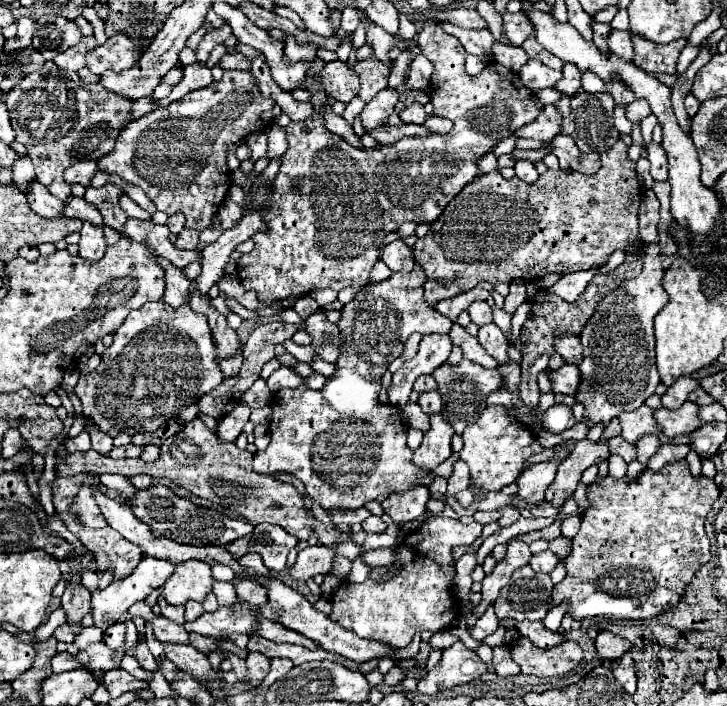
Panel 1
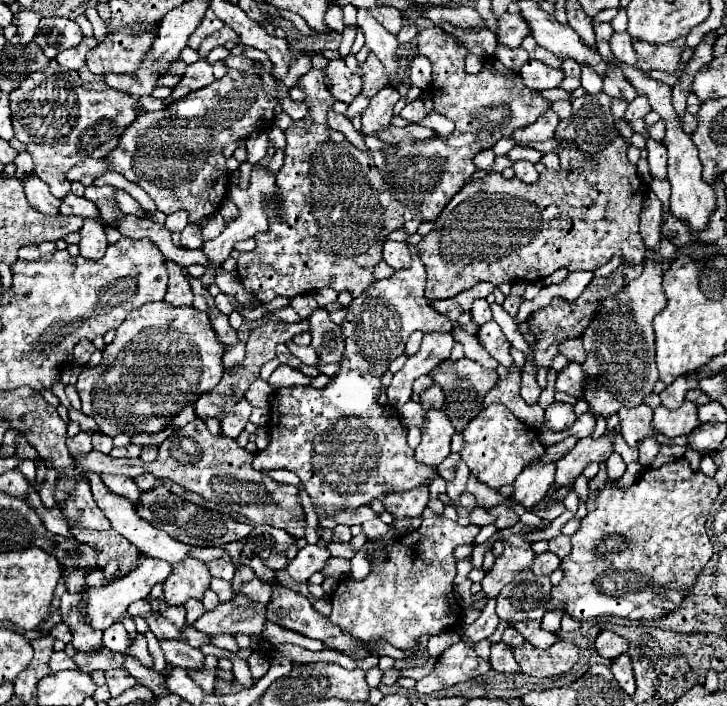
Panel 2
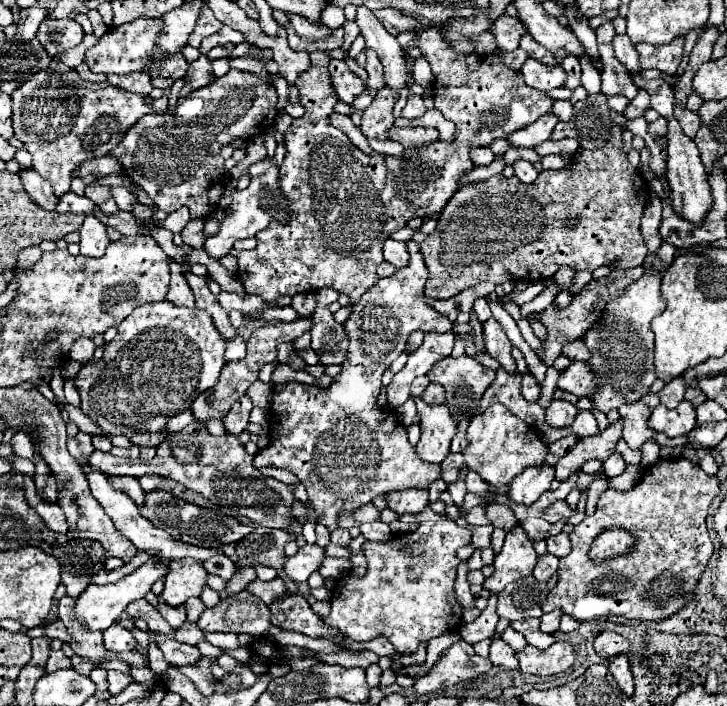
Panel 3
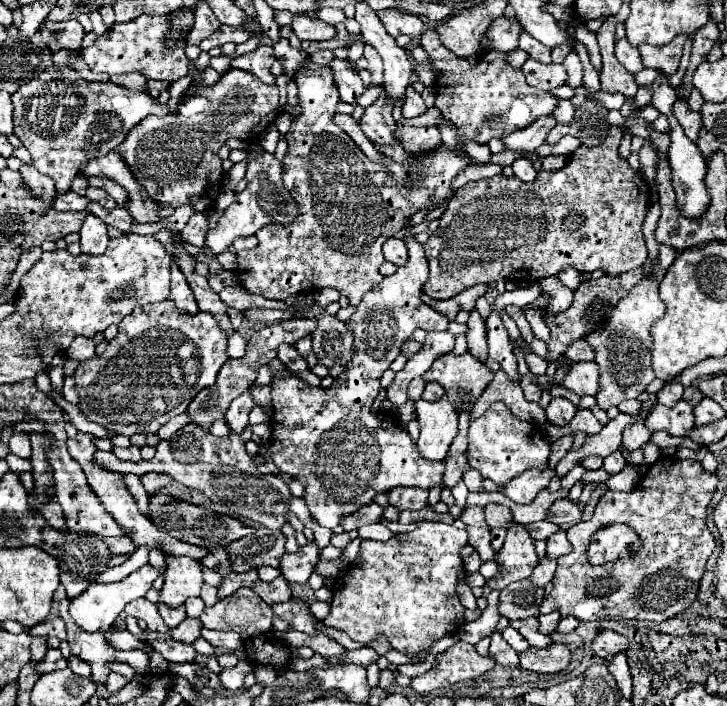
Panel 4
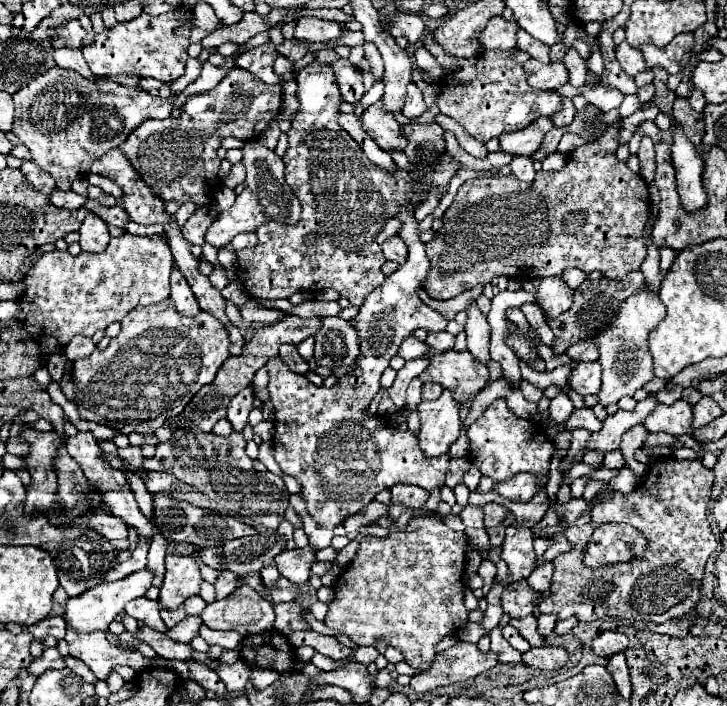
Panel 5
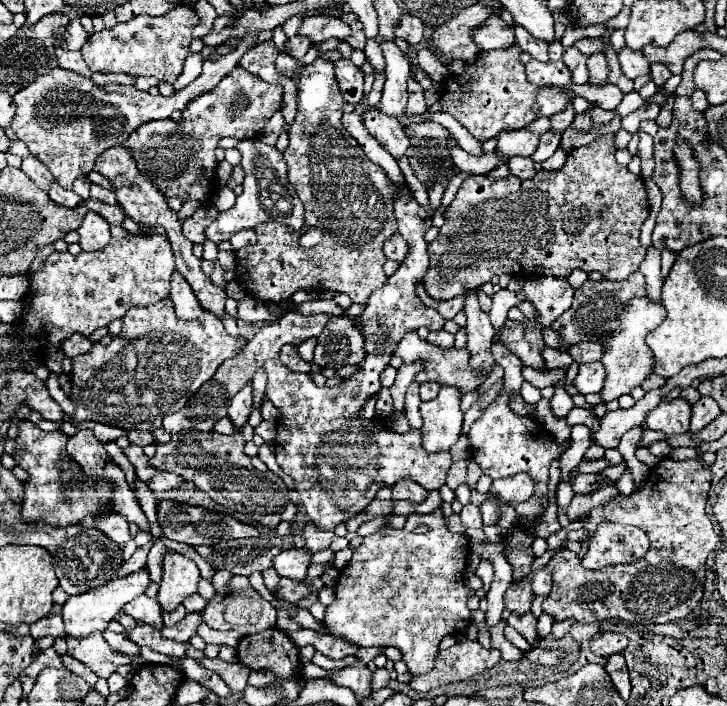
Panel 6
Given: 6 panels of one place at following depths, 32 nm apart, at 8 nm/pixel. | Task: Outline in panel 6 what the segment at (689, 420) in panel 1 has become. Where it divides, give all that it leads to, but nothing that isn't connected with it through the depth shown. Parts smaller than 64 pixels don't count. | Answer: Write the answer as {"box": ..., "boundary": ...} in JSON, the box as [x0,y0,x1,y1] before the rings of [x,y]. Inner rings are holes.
{"box":[646,398,690,434],"boundary":[[[682,398],[672,402],[660,402],[648,418],[646,426],[650,430],[662,430],[666,434],[684,434],[690,432],[690,404]]]}

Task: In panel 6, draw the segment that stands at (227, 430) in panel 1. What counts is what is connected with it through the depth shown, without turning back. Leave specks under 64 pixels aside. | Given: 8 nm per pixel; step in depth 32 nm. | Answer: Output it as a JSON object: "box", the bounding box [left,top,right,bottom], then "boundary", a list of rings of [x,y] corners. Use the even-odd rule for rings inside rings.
{"box":[228,384,252,430],"boundary":[[[246,384],[238,392],[238,396],[232,398],[232,402],[228,406],[228,418],[232,420],[234,428],[240,430],[248,422],[250,412],[252,412],[252,384]]]}

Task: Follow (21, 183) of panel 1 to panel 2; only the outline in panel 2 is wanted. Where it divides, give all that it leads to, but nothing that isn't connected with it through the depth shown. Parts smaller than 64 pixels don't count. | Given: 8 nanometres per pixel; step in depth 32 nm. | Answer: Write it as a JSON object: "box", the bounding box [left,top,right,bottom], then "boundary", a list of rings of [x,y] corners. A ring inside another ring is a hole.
{"box":[14,152,34,180],"boundary":[[[20,152],[14,160],[16,164],[16,172],[14,172],[14,178],[18,180],[24,180],[24,176],[28,174],[34,174],[34,164],[32,164],[32,158],[28,156],[28,152]]]}

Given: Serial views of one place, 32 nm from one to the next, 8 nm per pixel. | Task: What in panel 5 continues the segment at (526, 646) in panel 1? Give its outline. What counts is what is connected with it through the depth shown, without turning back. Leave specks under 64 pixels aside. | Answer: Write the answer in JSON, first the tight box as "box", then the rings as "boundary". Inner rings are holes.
{"box":[522,646,568,670],"boundary":[[[562,646],[530,648],[522,654],[522,664],[538,670],[560,670],[568,662],[568,652]]]}

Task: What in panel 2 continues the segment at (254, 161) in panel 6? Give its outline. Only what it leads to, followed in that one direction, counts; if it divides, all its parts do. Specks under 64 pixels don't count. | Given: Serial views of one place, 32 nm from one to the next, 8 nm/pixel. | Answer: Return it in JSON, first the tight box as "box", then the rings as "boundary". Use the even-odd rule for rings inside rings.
{"box":[200,168,280,288],"boundary":[[[254,168],[252,170],[252,178],[250,178],[248,189],[237,189],[239,188],[238,186],[232,186],[231,188],[228,196],[238,206],[240,214],[238,214],[238,218],[234,218],[230,224],[224,226],[224,232],[216,240],[206,242],[204,248],[202,248],[202,252],[208,258],[208,264],[204,266],[206,270],[204,270],[202,278],[200,278],[200,282],[204,284],[204,288],[210,288],[210,284],[214,282],[214,278],[218,274],[218,270],[222,268],[224,260],[228,260],[230,250],[234,248],[234,244],[240,242],[240,240],[248,240],[248,238],[252,238],[258,232],[266,232],[268,218],[276,216],[276,212],[280,210],[280,206],[276,204],[276,174],[270,174],[266,168]]]}

